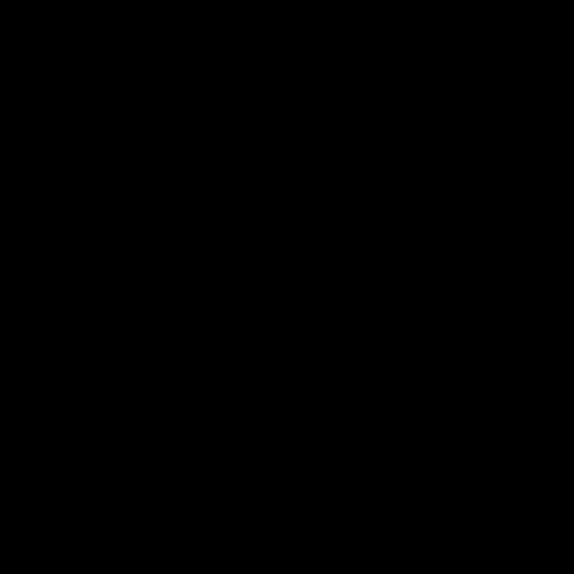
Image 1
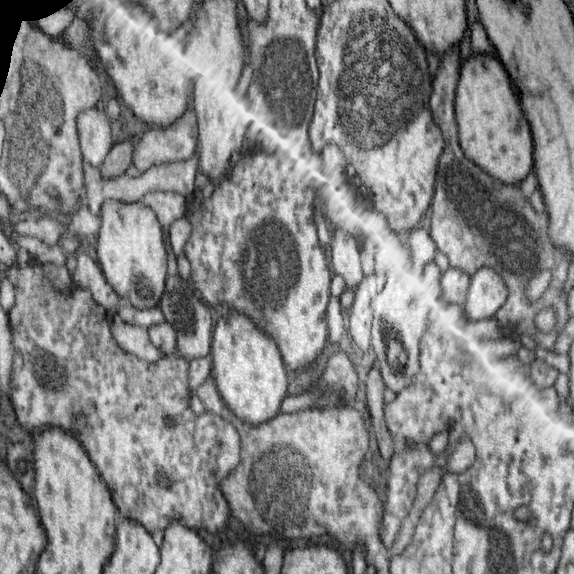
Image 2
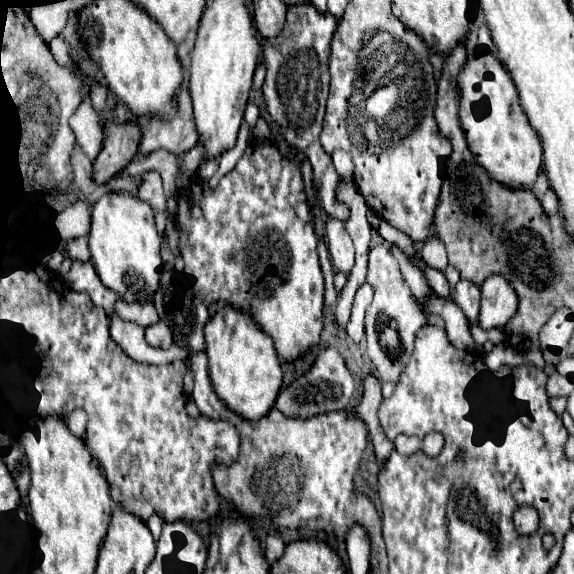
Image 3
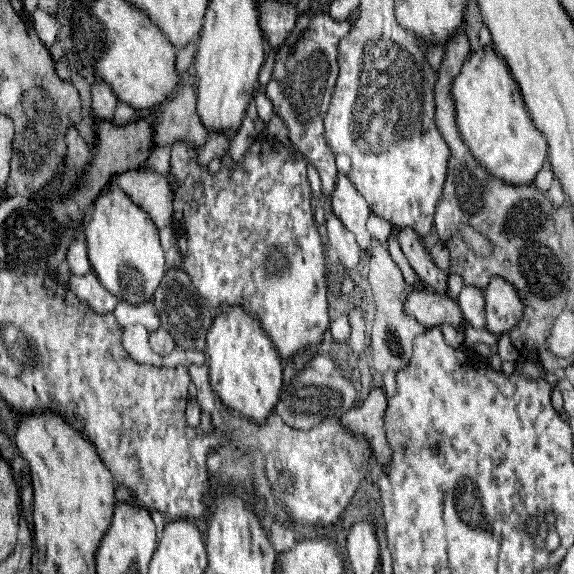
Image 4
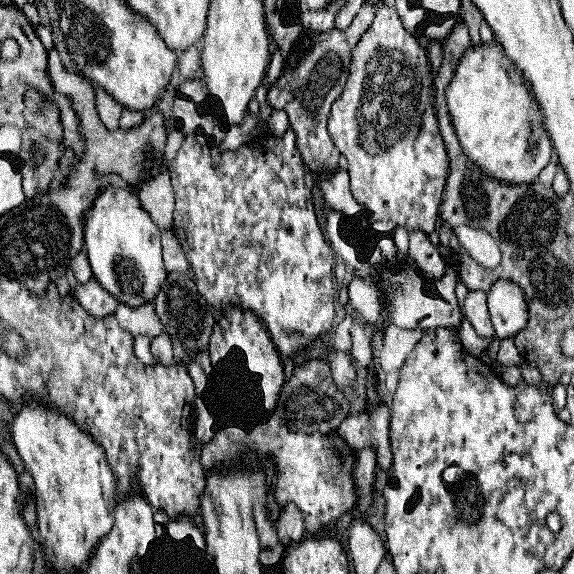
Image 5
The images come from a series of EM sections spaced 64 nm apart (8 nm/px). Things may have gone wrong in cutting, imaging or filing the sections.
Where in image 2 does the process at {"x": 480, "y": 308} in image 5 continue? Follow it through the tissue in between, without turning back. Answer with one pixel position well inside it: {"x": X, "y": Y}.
{"x": 455, "y": 283}

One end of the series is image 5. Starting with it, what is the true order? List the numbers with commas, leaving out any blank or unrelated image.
5, 4, 3, 2

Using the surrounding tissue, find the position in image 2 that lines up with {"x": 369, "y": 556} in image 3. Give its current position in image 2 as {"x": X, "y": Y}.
{"x": 375, "y": 562}

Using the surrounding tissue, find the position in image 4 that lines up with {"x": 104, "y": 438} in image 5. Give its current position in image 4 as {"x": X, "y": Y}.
{"x": 104, "y": 438}

